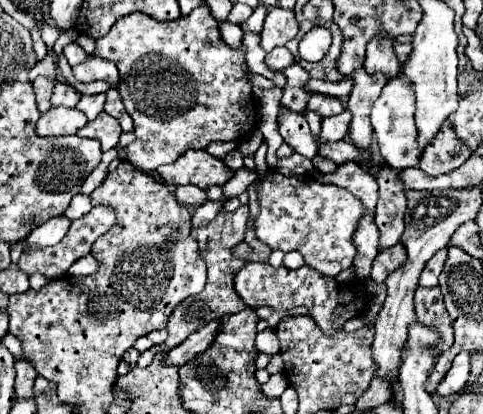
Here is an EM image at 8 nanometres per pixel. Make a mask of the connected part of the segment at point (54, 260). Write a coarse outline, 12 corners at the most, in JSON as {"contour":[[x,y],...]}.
{"contour":[[92,207],[54,247],[24,249],[28,275],[60,277],[112,227],[112,207]]}

